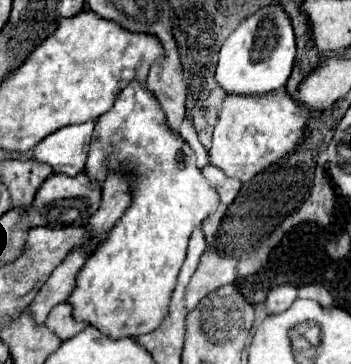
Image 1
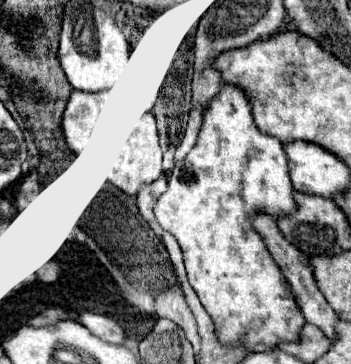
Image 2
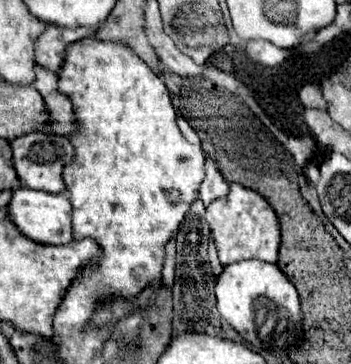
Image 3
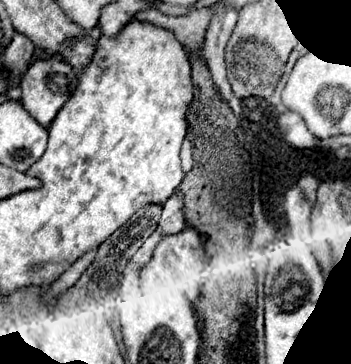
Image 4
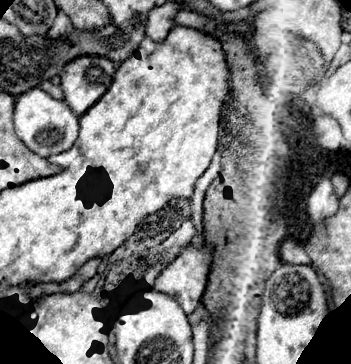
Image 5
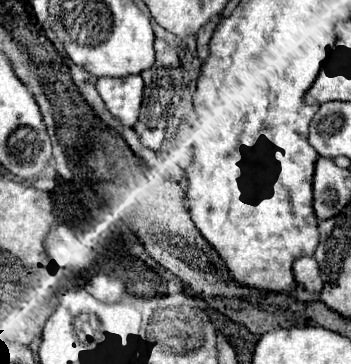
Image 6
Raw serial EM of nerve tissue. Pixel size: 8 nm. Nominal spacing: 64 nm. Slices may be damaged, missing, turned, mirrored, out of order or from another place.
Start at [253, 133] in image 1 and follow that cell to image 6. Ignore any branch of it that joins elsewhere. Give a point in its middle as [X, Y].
[124, 96]

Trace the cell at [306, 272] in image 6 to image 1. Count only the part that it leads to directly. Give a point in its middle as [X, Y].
[59, 323]

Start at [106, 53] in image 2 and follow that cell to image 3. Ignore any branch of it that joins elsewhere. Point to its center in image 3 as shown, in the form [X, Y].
[254, 297]

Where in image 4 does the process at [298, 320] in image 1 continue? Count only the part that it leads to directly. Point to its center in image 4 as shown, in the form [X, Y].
[336, 91]

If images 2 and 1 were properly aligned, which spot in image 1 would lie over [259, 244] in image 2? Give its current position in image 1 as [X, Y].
[113, 225]

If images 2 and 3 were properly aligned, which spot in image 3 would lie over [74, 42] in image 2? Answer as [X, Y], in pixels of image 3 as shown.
[278, 308]

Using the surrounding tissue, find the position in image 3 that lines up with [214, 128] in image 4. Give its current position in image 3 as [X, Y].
[197, 98]

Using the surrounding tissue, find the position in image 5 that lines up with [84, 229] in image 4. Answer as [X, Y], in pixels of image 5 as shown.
[107, 222]

